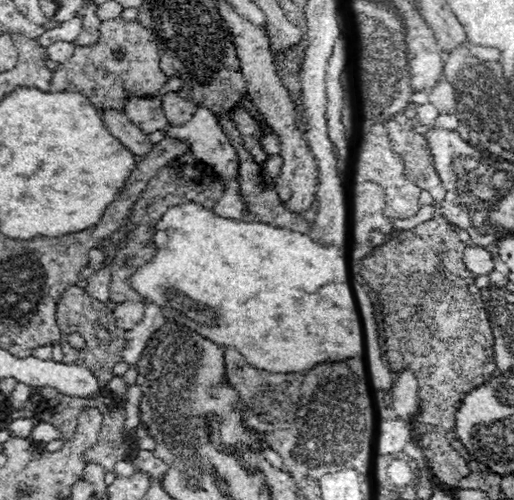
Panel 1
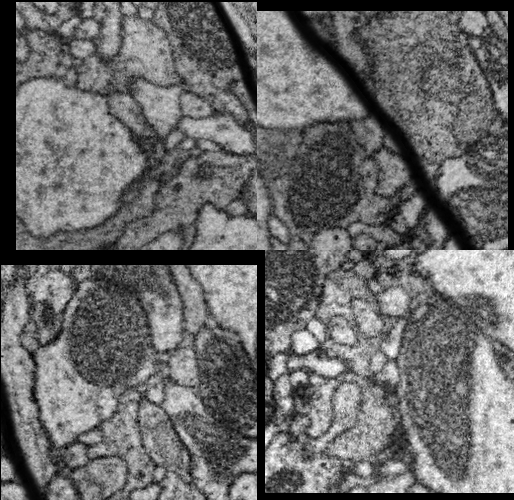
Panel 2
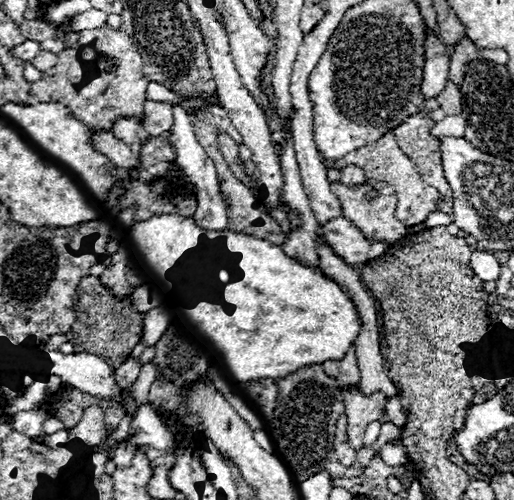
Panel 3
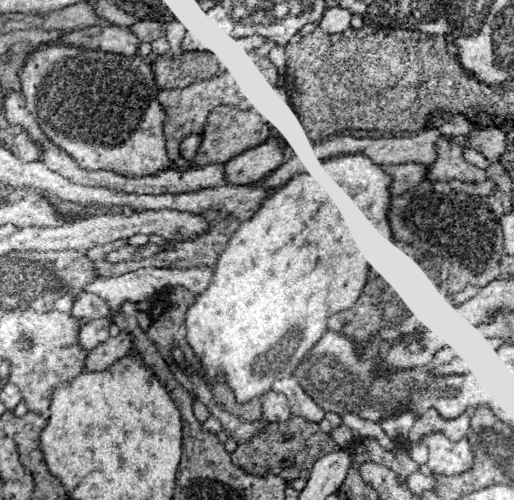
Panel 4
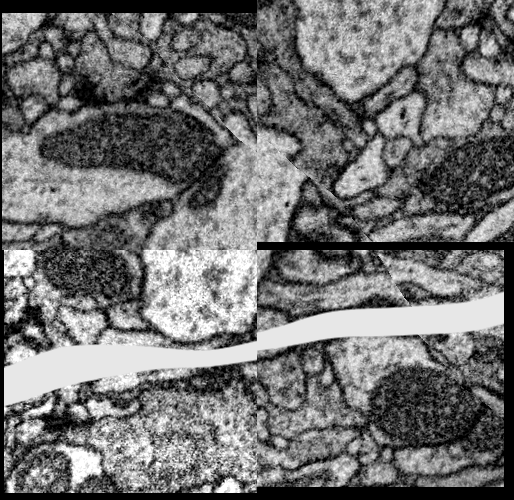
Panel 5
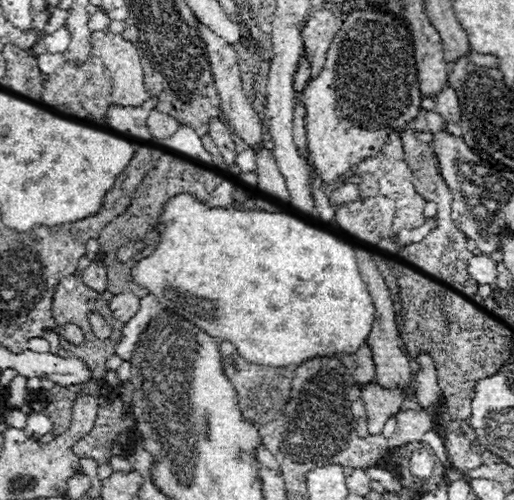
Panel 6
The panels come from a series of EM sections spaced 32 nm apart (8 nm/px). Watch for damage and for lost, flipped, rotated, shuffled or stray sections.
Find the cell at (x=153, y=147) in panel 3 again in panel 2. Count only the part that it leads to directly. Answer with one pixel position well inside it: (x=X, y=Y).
(x=277, y=274)

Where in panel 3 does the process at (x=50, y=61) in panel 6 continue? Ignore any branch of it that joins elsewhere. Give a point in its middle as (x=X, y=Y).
(x=44, y=61)

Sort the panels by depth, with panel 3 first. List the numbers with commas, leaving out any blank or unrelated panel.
3, 4, 1, 6, 5, 2

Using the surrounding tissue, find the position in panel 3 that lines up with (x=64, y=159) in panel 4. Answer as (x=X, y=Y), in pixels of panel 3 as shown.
(x=310, y=62)

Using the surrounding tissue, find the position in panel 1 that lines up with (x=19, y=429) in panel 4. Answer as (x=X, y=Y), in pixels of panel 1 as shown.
(x=30, y=68)

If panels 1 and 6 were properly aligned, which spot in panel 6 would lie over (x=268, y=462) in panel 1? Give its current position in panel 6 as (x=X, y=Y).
(x=257, y=457)

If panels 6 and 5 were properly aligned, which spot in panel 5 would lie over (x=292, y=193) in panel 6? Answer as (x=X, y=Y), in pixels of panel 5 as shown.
(x=321, y=289)

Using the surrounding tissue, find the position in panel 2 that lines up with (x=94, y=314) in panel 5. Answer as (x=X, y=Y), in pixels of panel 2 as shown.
(x=376, y=159)

